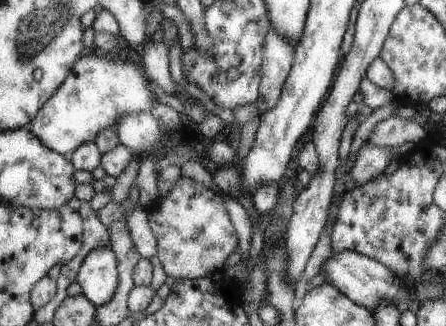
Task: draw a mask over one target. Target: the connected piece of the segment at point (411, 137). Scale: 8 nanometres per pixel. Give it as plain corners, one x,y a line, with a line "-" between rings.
395,115
376,123
365,143
372,147
396,147
406,141
417,143
426,133
411,119
403,119

